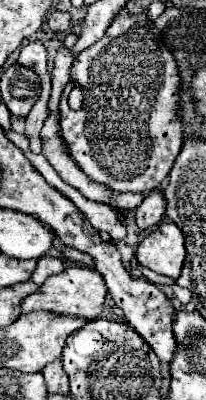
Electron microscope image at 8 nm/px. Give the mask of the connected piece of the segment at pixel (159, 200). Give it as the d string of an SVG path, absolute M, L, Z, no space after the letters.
M151 192L135 210L135 222L141 230L157 226L165 216L165 198L161 192Z

